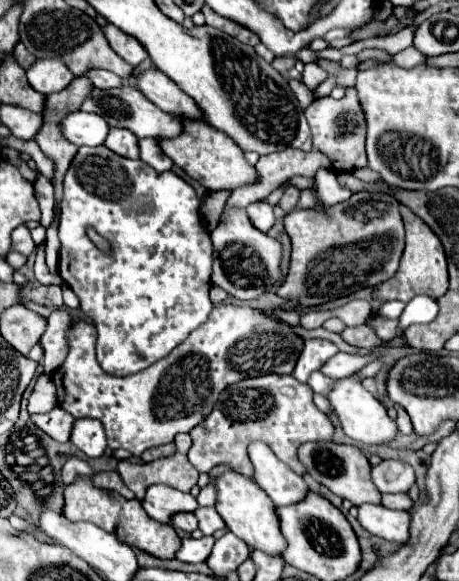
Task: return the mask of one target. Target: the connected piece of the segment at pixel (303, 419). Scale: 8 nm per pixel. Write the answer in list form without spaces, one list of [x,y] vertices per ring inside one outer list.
[[[262,375],[262,377],[250,377],[250,379],[234,383],[230,389],[226,389],[222,393],[222,397],[218,399],[212,413],[200,425],[196,425],[190,431],[190,437],[192,437],[192,447],[190,447],[190,453],[188,453],[190,463],[200,473],[208,473],[218,463],[228,463],[234,471],[238,471],[246,477],[252,477],[254,467],[252,467],[252,461],[250,461],[246,449],[252,441],[262,441],[294,473],[306,475],[306,467],[298,459],[298,447],[306,441],[332,441],[332,437],[334,437],[334,423],[314,405],[312,397],[314,397],[314,391],[310,389],[310,385],[300,383],[292,375]]]

